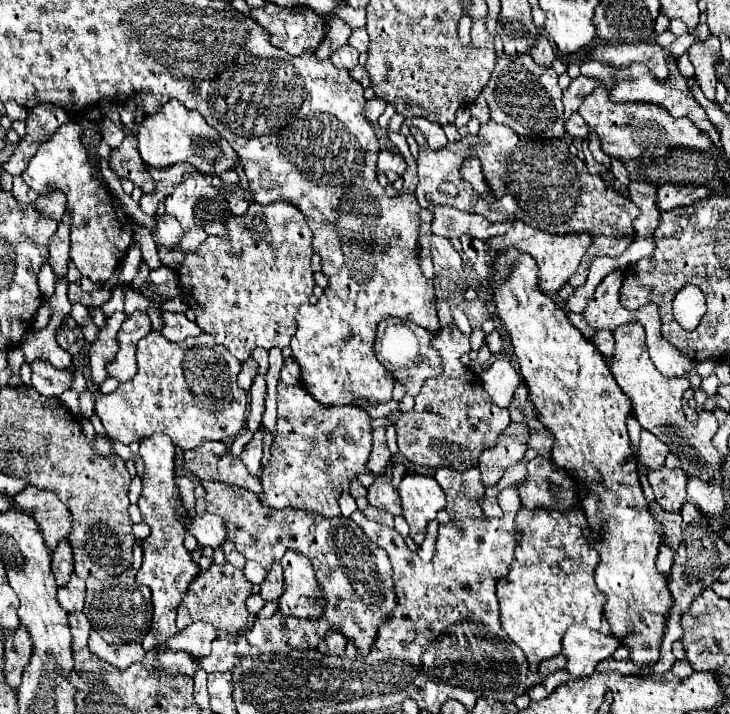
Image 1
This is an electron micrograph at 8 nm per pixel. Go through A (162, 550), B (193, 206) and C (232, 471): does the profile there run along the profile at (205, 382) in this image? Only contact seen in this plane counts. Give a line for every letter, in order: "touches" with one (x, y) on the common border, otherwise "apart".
A: touches (162, 434)
B: apart
C: touches (205, 440)

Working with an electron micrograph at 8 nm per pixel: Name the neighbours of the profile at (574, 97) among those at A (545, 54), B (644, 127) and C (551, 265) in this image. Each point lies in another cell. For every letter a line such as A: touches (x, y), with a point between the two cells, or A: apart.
A: apart
B: touches (585, 97)
C: apart

